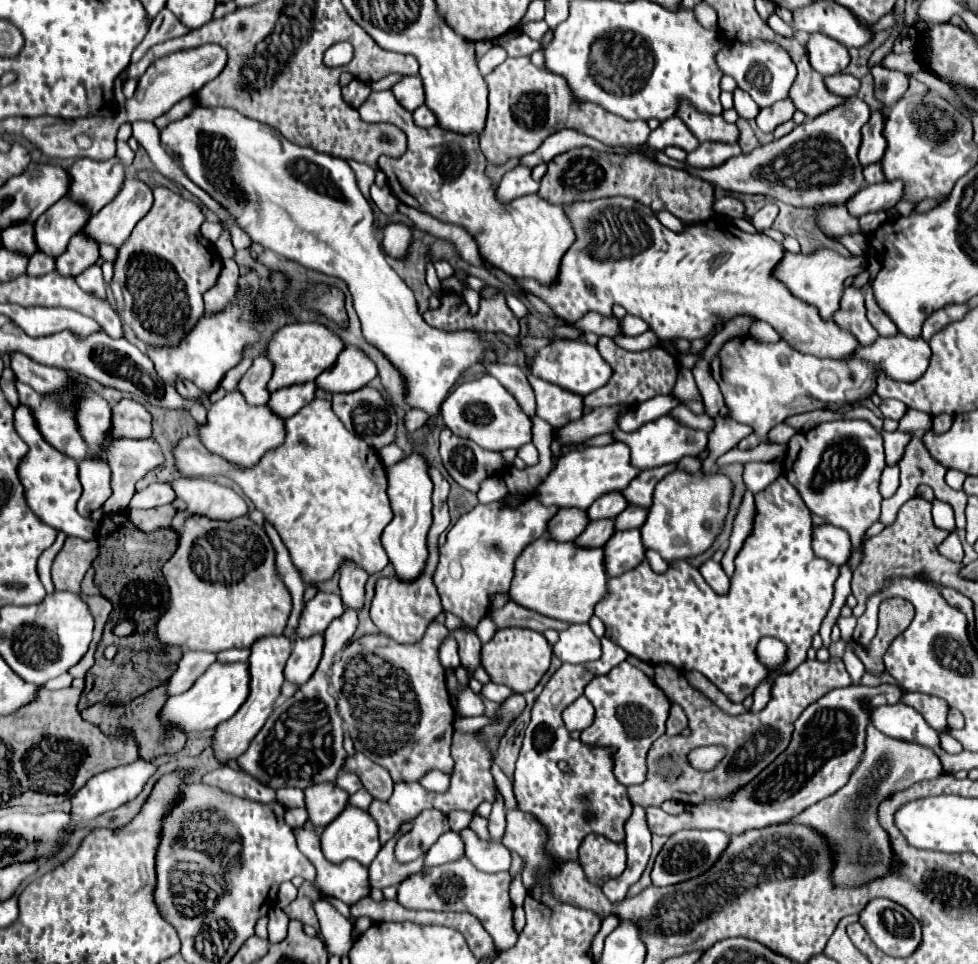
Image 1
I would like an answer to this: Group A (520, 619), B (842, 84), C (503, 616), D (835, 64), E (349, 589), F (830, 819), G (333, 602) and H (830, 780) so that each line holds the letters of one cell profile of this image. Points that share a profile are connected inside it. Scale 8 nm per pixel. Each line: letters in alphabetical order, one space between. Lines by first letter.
A C
B
D
E
F
G
H

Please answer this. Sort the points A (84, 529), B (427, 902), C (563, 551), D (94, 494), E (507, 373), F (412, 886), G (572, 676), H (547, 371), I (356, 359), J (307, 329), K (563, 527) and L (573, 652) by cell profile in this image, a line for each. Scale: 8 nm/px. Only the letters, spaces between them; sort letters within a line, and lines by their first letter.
A
B F
C
D
E
G
H
I
J
K
L

